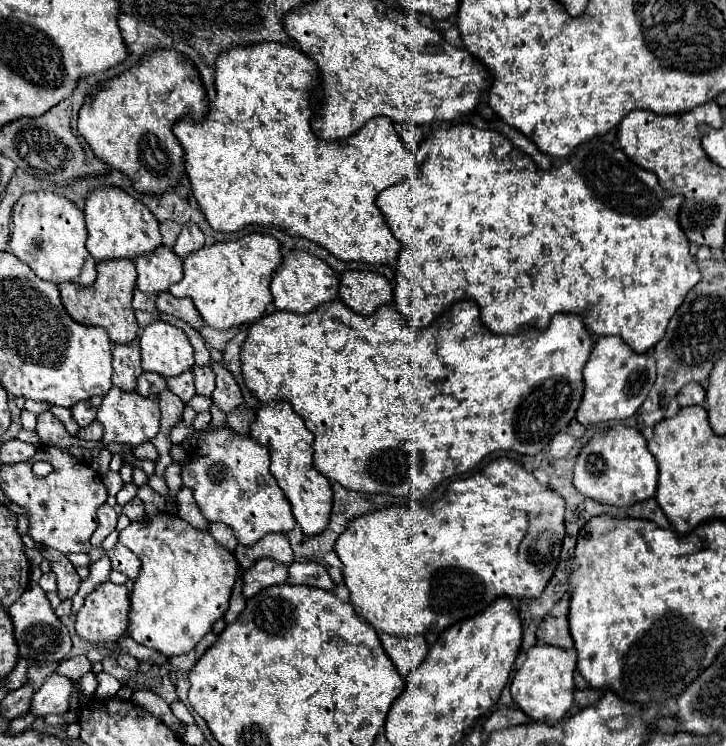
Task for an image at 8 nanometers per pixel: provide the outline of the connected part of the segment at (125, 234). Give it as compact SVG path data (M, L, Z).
M98 187L88 193L84 205L88 241L86 249L96 261L104 259L134 259L138 255L150 253L162 243L162 235L158 231L158 221L150 213L150 209L136 201L130 193L116 187Z

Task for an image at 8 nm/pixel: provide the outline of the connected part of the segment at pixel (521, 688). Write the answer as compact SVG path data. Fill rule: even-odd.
M534 645L526 653L524 665L516 671L510 693L514 703L528 715L532 721L542 721L546 725L554 725L560 721L568 709L572 707L572 693L574 693L574 669L576 669L576 651L574 649L560 649L552 645Z

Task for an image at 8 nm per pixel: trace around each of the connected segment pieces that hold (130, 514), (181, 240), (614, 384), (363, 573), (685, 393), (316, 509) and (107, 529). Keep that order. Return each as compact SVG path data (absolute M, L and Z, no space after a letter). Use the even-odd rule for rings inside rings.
M134 497L130 503L126 503L126 505L122 507L122 513L124 513L130 521L140 521L140 519L144 517L144 505L142 505L142 501L140 501L138 497Z
M186 223L182 227L182 233L178 235L178 239L176 239L172 249L180 257L186 257L186 255L198 251L200 247L204 247L204 233L202 233L202 229L198 225L194 225L194 223Z
M598 337L596 347L584 367L584 397L576 419L582 425L594 425L610 419L626 419L634 415L648 397L656 379L652 353L632 353L620 337Z
M500 457L486 465L486 475L474 473L470 477L452 481L444 497L432 505L388 505L388 507L382 507L352 519L352 523L346 525L344 533L340 533L340 537L336 539L334 551L338 559L344 563L342 575L344 575L346 587L350 589L350 601L356 607L356 613L362 615L374 629L384 631L388 635L416 635L416 633L428 633L428 631L442 633L446 627L478 615L478 611L484 611L484 607L498 597L538 597L544 591L548 577L552 577L556 569L562 539L564 539L564 499L556 495L550 487L540 485L536 477L530 471L526 471L522 465L518 465L516 461L508 457Z
M692 381L692 383L684 385L684 389L680 389L678 399L680 399L680 407L686 407L686 405L704 405L706 389L700 383Z
M270 401L264 403L254 423L250 425L250 437L264 445L270 451L270 473L278 481L278 487L284 491L292 505L292 513L302 527L306 535L322 533L322 529L328 525L330 509L332 509L332 487L330 481L314 467L314 435L306 429L300 415L294 413L292 405L288 401Z
M104 503L104 505L98 509L98 529L96 529L94 535L90 537L90 543L92 543L94 547L98 547L98 545L116 529L116 519L118 519L118 515L114 513L114 509L112 509L108 503Z

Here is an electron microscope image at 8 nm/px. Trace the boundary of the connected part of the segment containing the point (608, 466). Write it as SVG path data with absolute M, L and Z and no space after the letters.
M616 425L610 431L596 433L578 453L574 465L574 487L594 501L628 507L638 501L650 499L656 493L658 463L648 453L646 439L638 429Z

